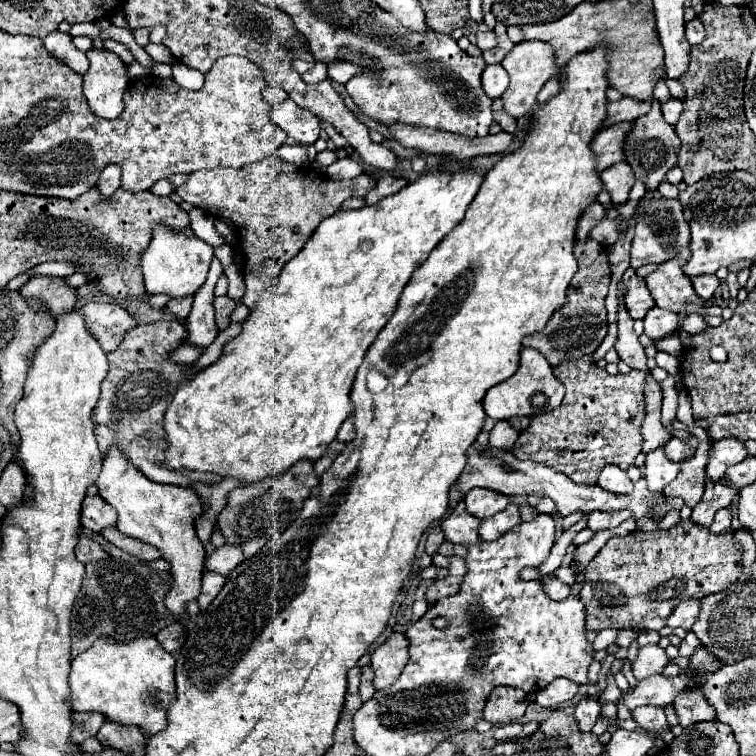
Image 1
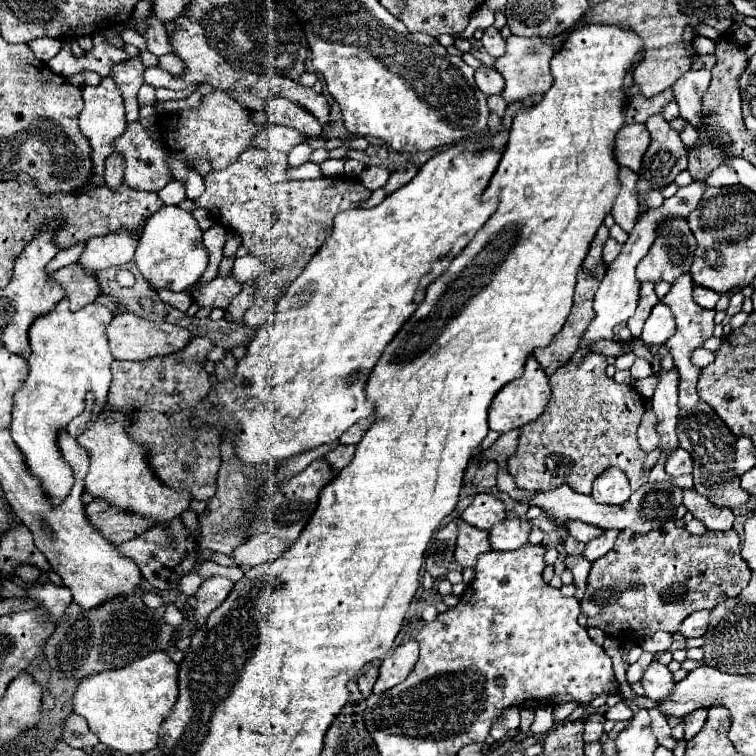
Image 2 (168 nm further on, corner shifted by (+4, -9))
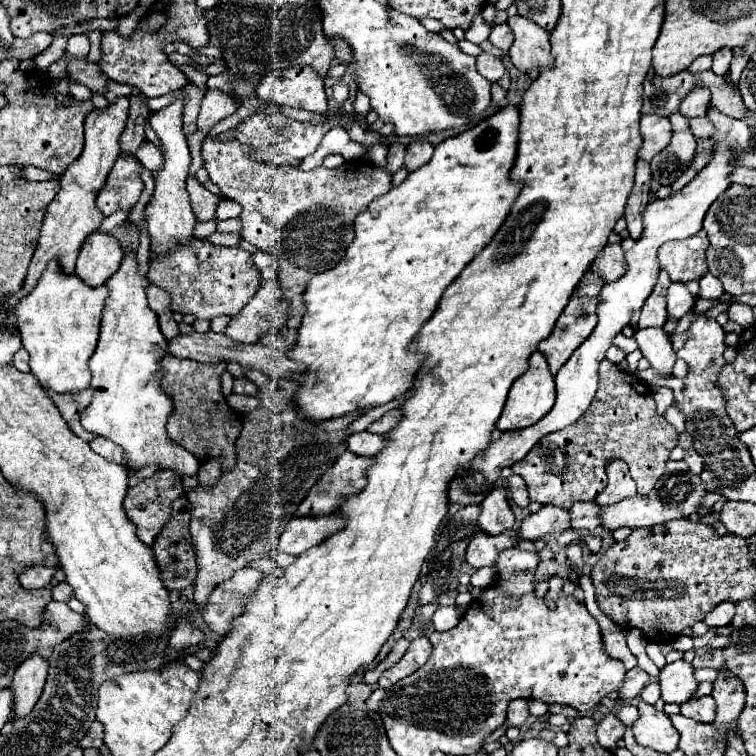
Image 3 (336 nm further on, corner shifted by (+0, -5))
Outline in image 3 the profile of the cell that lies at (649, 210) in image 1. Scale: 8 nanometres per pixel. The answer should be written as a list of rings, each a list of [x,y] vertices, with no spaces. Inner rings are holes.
[[[701,229],[689,239],[677,239],[665,243],[659,253],[659,267],[669,273],[671,281],[691,281],[691,279],[701,279],[707,273],[707,263],[705,263],[705,249],[709,241],[705,231]]]

